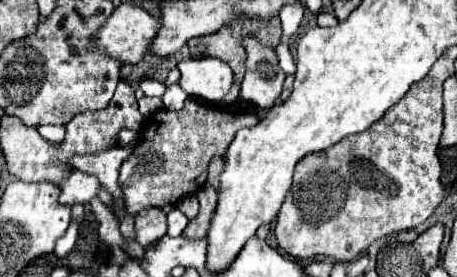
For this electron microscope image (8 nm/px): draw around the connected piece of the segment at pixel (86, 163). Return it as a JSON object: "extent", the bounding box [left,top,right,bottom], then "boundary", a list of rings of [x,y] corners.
{"extent":[70,137,138,199],"boundary":[[[138,137],[132,145],[124,149],[108,149],[106,153],[90,153],[90,157],[74,157],[70,165],[74,165],[78,171],[98,177],[98,181],[106,185],[106,189],[114,195],[114,199],[122,199],[122,191],[118,189],[118,183],[116,183],[118,167],[122,165],[122,161],[128,157],[128,153],[134,149],[136,143],[138,143]]]}

